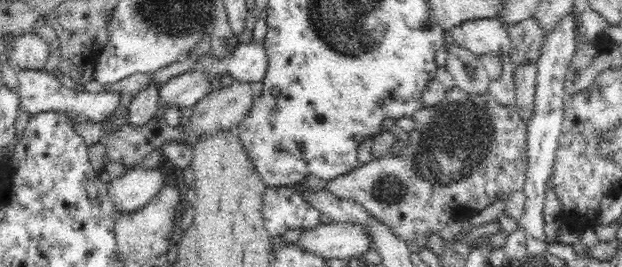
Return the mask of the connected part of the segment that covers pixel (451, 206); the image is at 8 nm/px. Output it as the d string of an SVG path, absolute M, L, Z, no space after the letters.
M455 86L447 91L445 99L443 99L441 103L433 107L421 108L417 110L412 117L414 119L415 128L414 131L410 133L408 143L402 147L400 155L395 156L394 154L390 154L381 159L360 163L353 171L349 171L349 173L345 175L339 175L339 177L335 177L335 179L331 179L331 181L327 181L327 190L341 199L357 202L369 215L379 219L379 222L384 225L387 225L398 239L409 244L413 241L425 242L427 238L439 232L447 223L465 221L471 218L477 211L491 206L491 203L495 201L495 197L497 197L499 193L500 197L504 197L506 201L513 191L521 191L524 189L528 172L526 142L528 123L523 120L515 104L501 106L489 93L471 95Z

